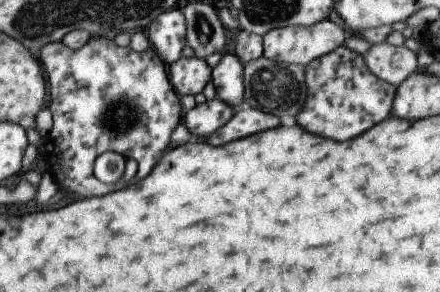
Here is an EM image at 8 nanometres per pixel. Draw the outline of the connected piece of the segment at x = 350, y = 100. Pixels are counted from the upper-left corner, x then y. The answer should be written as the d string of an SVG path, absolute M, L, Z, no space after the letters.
M342 45L304 66L307 100L297 114L297 124L303 130L321 138L345 142L389 116L397 87L369 72L363 55Z

